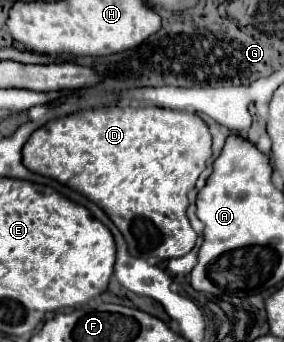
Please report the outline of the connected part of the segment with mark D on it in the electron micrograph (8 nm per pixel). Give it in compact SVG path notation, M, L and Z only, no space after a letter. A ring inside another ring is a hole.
M162 107L86 109L48 121L36 129L22 149L22 163L30 171L52 177L94 201L120 229L132 257L156 257L164 261L182 257L196 245L196 233L186 217L188 191L206 169L206 159L212 155L210 145L212 137L198 115Z

